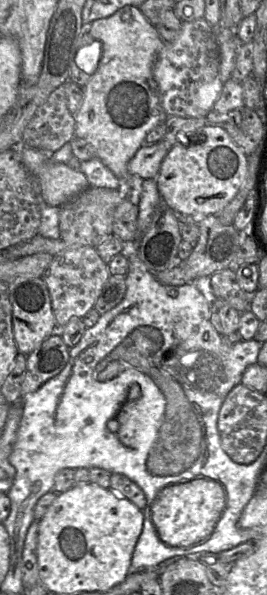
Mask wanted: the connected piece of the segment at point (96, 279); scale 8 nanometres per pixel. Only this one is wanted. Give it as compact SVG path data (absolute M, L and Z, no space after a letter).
M94 247L72 248L54 256L42 278L51 297L56 330L65 326L72 317L82 318L94 308L110 275L108 264L101 259Z

